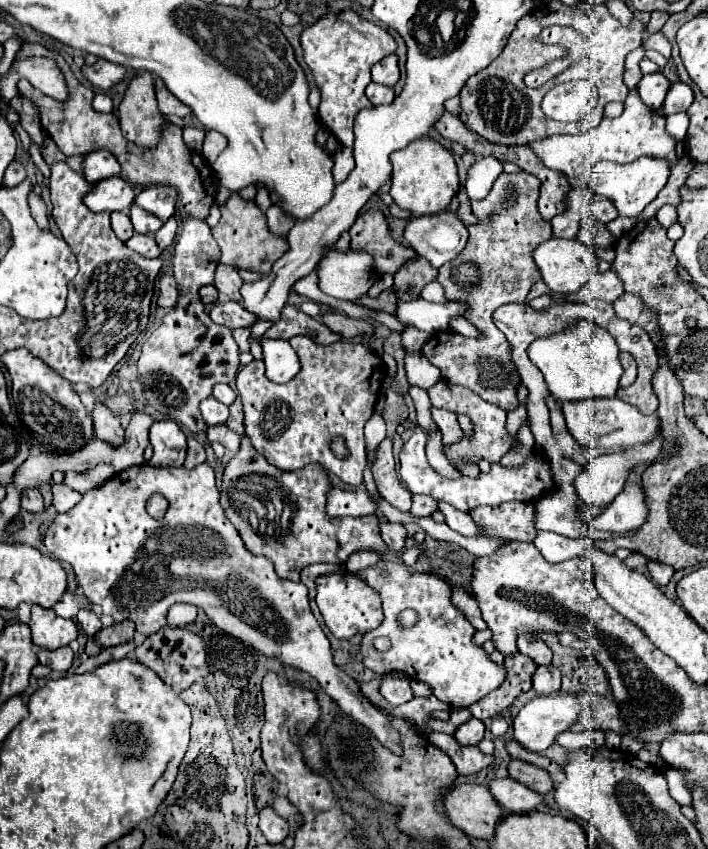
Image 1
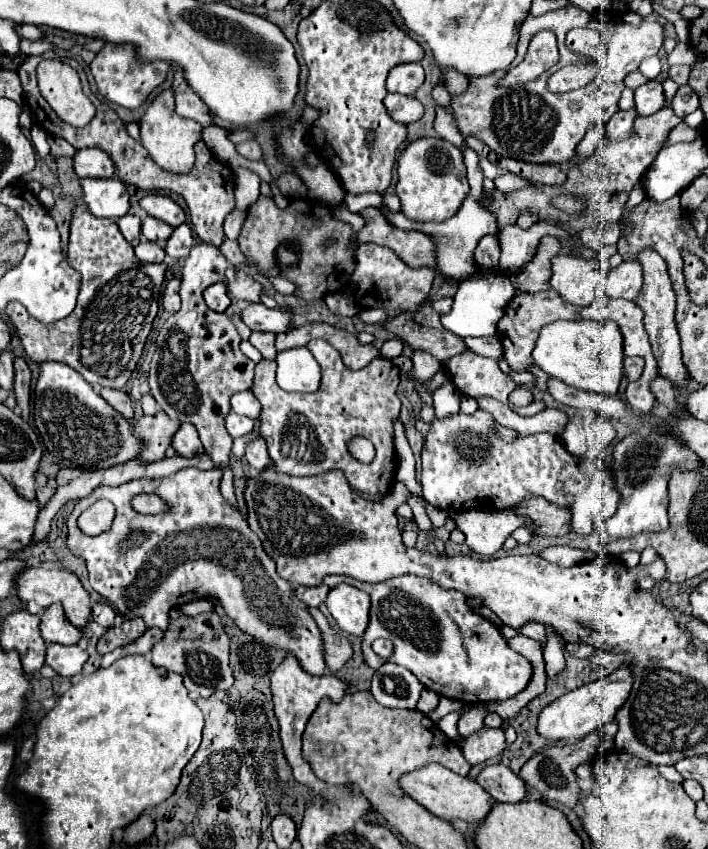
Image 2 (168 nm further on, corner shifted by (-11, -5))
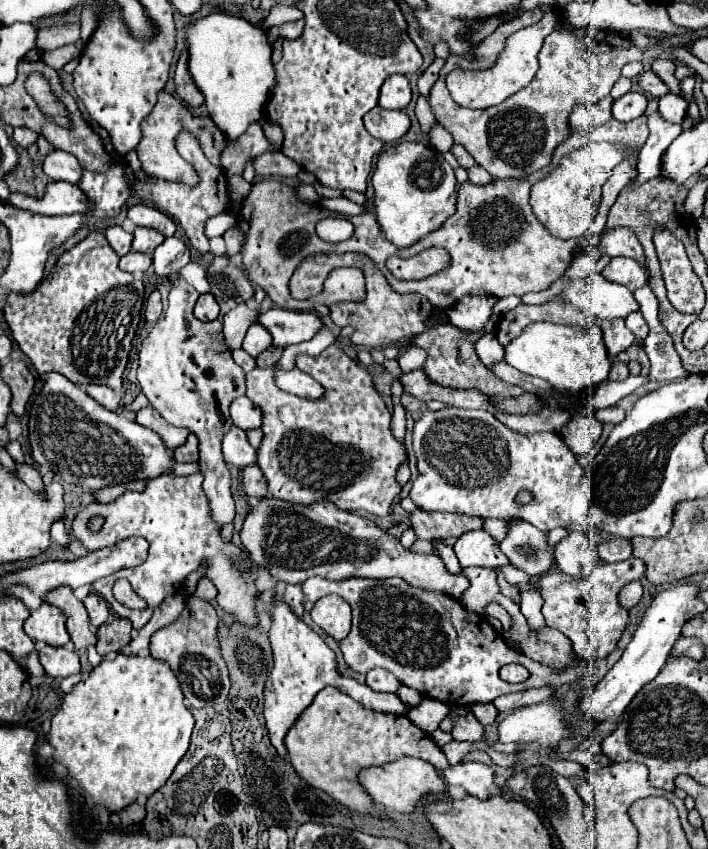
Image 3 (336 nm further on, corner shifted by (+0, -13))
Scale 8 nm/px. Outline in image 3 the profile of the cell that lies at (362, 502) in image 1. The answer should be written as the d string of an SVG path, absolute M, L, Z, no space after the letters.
M412 511L410 513L410 525L418 539L448 539L448 537L460 537L466 531L480 529L484 525L484 519L476 515L448 515L448 513L426 513L426 511Z

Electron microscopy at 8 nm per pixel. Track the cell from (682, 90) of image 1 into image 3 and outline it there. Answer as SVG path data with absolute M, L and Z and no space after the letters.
M668 93L664 97L660 97L660 107L658 107L660 115L670 121L670 123L676 123L676 125L682 125L684 117L686 117L686 111L688 111L688 103L684 101L682 95L674 95L674 93Z

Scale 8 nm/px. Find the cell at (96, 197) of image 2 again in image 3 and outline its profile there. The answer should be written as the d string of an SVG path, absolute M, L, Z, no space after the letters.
M66 181L50 183L42 199L34 199L22 193L12 193L8 203L42 215L74 215L74 213L86 215L92 205L86 193L78 185Z

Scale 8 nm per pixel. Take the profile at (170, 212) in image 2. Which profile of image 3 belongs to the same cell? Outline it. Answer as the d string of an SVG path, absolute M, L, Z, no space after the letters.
M134 205L128 209L128 219L134 223L134 225L140 225L140 227L150 227L150 229L156 229L160 231L164 237L170 237L176 233L176 225L174 221L158 211L156 207L150 207L150 205Z

